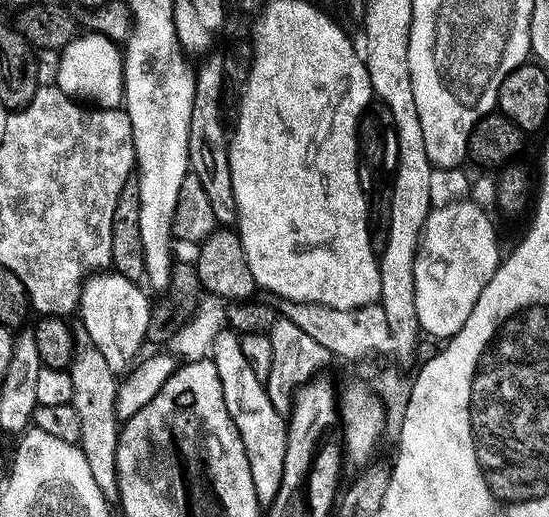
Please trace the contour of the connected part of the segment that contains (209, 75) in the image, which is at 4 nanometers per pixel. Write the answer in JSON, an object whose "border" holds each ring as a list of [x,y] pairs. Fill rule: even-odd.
{"border":[[[207,55],[202,58],[199,73],[194,74],[195,94],[193,95],[193,115],[189,119],[189,155],[187,163],[190,172],[201,179],[201,188],[213,207],[216,222],[223,227],[236,224],[239,212],[233,199],[233,175],[229,175],[229,129],[223,126],[223,109],[219,100],[223,97],[225,82],[222,56]]]}

